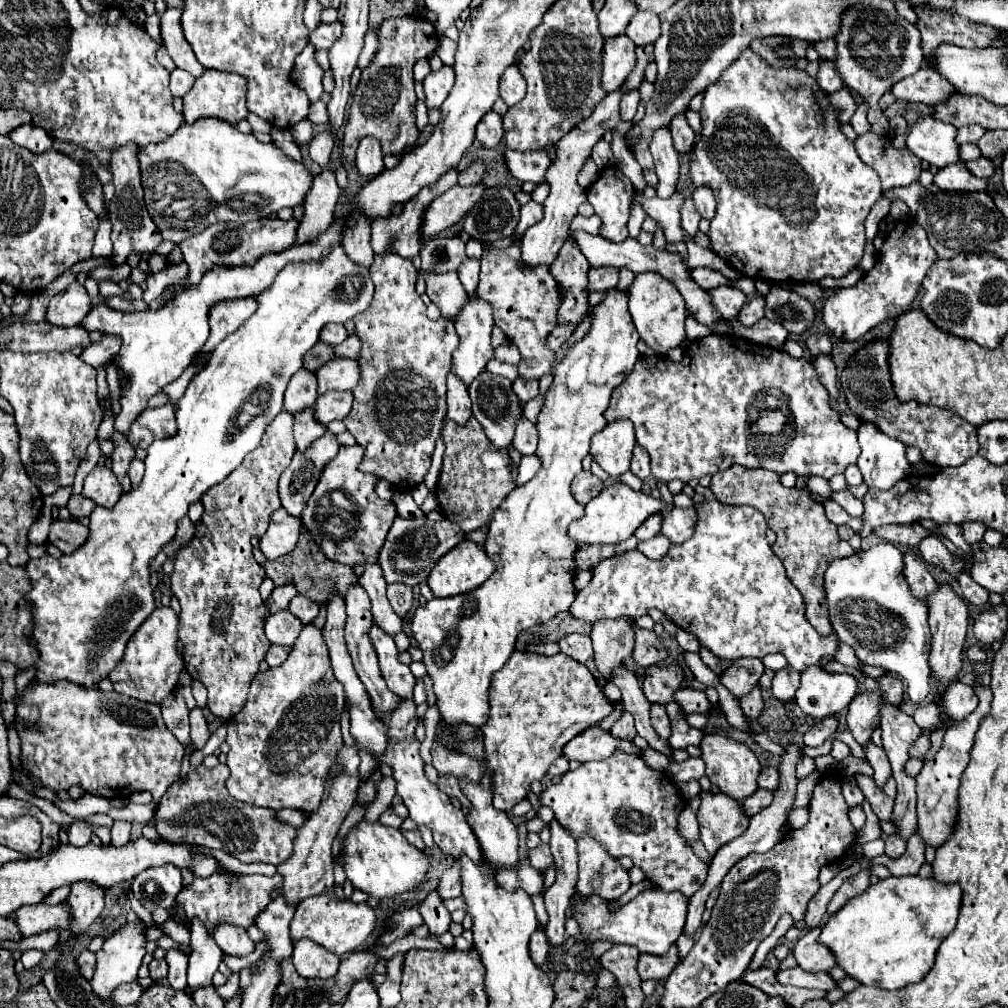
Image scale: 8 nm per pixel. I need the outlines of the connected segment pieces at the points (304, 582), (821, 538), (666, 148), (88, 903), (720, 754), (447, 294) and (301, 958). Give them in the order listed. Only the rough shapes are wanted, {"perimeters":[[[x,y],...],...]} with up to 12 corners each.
{"perimeters":[[[304,527],[292,553],[266,563],[276,585],[326,605],[358,577],[326,559]],[[728,467],[710,491],[758,509],[806,619],[832,633],[824,573],[856,551],[808,491],[766,469]],[[658,129],[650,143],[658,197],[672,197],[680,179],[670,131]],[[72,883],[70,933],[80,935],[104,909],[104,889]],[[704,735],[706,777],[742,801],[758,789],[748,745]],[[458,273],[424,275],[426,295],[454,319],[468,299]],[[310,939],[294,943],[292,963],[306,979],[330,979],[340,957]]]}

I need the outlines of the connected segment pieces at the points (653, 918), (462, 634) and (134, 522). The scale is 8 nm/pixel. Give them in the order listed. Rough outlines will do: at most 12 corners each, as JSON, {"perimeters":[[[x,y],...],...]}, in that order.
{"perimeters":[[[662,889],[626,905],[574,893],[586,941],[666,955],[688,899]],[[610,289],[556,367],[534,479],[510,491],[478,589],[416,609],[440,715],[486,723],[518,633],[568,611],[582,471],[640,357]],[[342,245],[286,265],[176,403],[138,487],[26,569],[36,679],[96,687],[148,563],[260,445],[326,323],[374,293]]]}

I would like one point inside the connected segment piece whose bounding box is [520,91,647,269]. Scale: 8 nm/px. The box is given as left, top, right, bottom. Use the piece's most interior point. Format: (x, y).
(540, 245)

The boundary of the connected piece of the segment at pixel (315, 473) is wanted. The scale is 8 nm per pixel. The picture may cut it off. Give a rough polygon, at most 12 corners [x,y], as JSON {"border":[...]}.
{"border":[[327,430],[296,451],[282,473],[282,507],[300,517],[326,463],[338,453]]}

